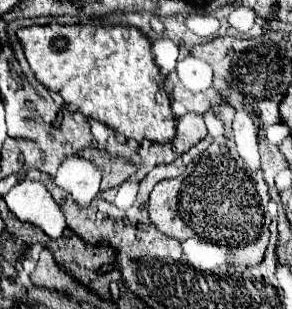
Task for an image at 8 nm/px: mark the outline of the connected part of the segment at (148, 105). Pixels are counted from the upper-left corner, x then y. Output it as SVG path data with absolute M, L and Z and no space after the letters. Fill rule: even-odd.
M51 23L51 25L31 25L31 27L25 27L25 29L17 29L17 37L21 39L21 45L25 49L25 57L31 65L31 69L35 71L37 79L51 91L51 93L59 93L63 97L63 101L67 105L75 105L79 113L83 113L87 119L95 119L95 121L101 121L105 123L107 127L111 127L115 133L123 133L127 139L135 139L135 141L143 141L143 139L149 139L153 143L167 143L175 137L175 115L171 111L171 97L169 93L165 91L165 77L161 75L155 59L153 59L153 53L151 53L151 41L149 37L141 31L141 29L135 29L131 25L115 25L115 27L99 27L99 25L57 25L57 23Z

